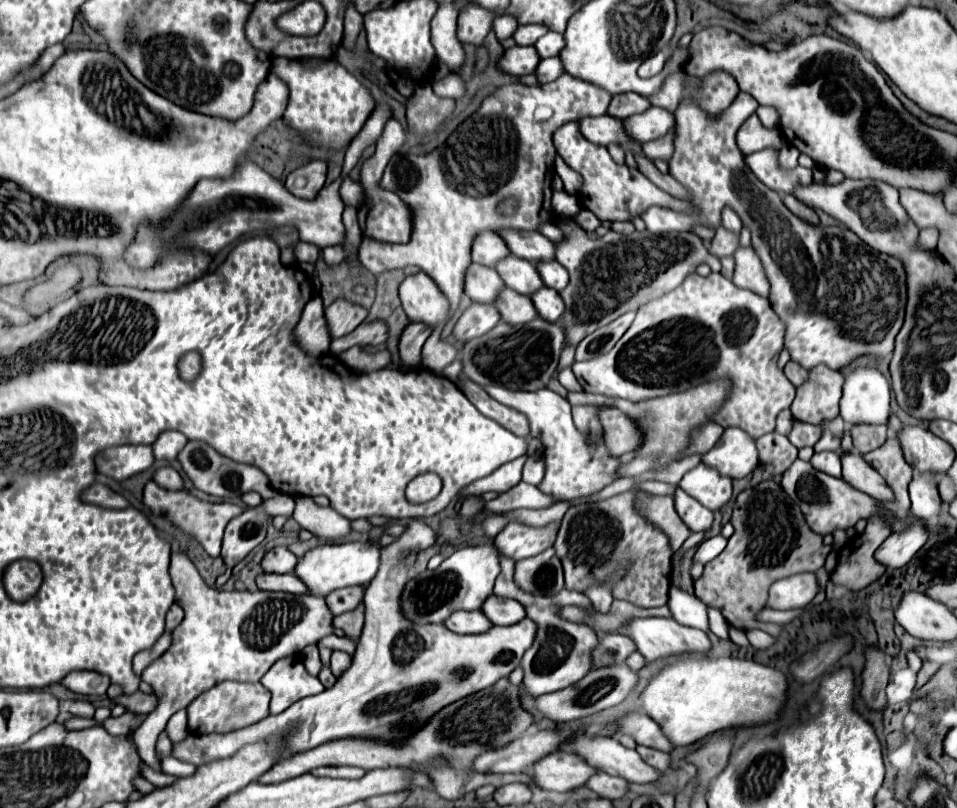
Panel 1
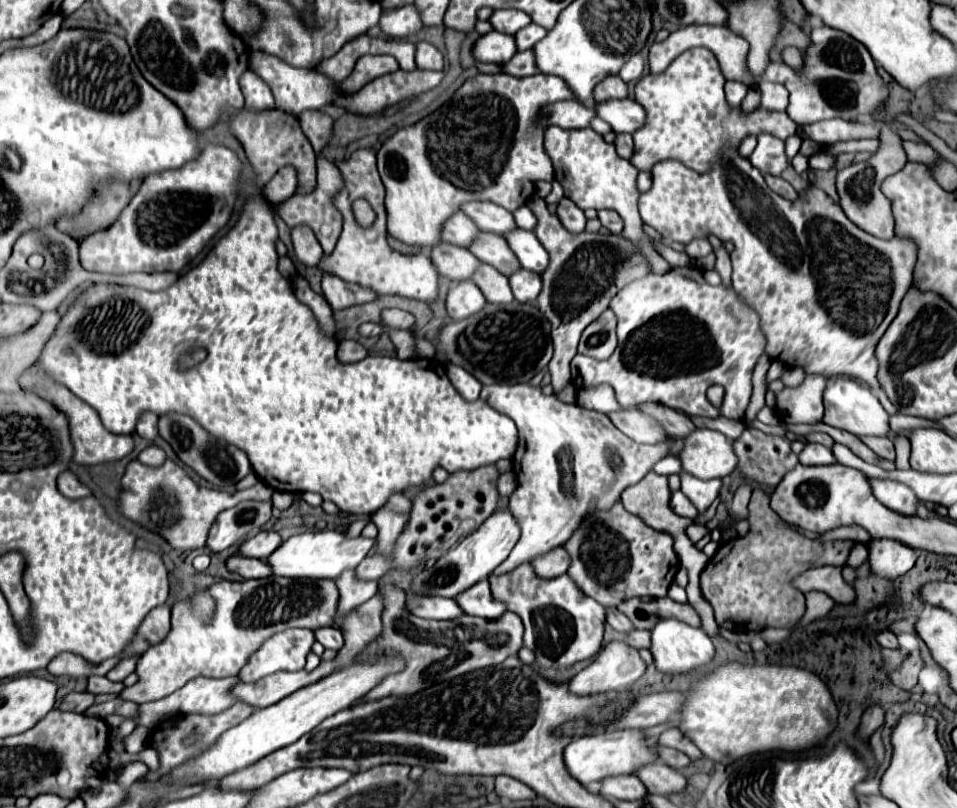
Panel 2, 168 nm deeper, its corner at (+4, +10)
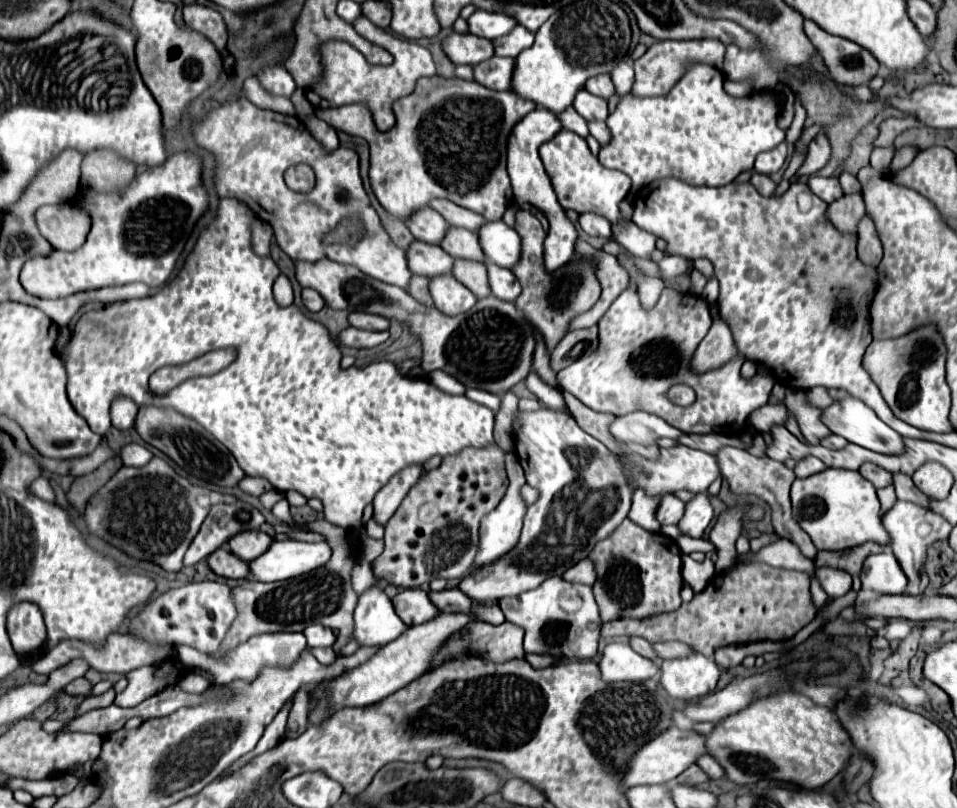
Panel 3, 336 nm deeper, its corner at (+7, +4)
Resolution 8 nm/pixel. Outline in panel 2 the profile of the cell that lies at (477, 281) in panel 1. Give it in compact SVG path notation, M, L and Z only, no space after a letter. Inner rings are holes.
M442 242L440 246L434 246L430 256L432 256L432 262L436 264L440 276L446 276L454 282L470 280L472 274L482 264L468 248L452 246L446 242Z

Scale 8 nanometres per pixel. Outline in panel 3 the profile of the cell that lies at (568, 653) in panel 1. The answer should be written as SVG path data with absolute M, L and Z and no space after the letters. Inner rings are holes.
M551 576L535 590L527 590L513 598L501 598L499 606L509 622L525 630L525 652L563 656L569 660L587 660L597 654L601 620L591 586L573 584L561 576ZM555 622L563 626L549 626Z

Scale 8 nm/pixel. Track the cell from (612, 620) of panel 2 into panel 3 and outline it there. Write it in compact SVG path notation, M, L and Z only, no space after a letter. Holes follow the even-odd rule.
M631 638L629 644L631 644L631 648L637 648L637 652L641 656L645 656L649 660L657 660L657 656L653 656L653 646L647 640L643 640L643 638Z

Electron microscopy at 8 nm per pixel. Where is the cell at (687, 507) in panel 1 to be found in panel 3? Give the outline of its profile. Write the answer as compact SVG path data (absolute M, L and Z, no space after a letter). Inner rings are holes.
M667 494L661 498L661 504L657 506L657 520L661 524L679 524L683 516L683 508L685 504L677 496Z

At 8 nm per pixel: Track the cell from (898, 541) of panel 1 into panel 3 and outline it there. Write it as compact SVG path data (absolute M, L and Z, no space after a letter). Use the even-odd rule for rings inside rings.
M889 550L881 554L873 554L865 560L861 570L863 590L873 590L879 594L903 594L905 586L907 586L907 578Z

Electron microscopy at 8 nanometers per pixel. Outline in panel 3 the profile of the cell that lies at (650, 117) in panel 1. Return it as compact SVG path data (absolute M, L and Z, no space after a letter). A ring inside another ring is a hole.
M585 90L577 92L573 100L573 108L585 118L585 120L605 120L607 118L607 100L597 98Z

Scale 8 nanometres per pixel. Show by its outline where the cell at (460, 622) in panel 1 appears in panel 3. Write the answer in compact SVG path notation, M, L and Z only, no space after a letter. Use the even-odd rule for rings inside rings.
M409 588L407 592L399 592L393 598L393 608L407 626L423 624L439 614L439 610L431 604L427 592L421 588Z

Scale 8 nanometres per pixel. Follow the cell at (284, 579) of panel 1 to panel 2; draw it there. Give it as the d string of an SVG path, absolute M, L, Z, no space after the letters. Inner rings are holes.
M232 556L228 560L228 570L240 574L242 578L268 578L272 576L272 568L264 560L256 558L244 558L244 556Z

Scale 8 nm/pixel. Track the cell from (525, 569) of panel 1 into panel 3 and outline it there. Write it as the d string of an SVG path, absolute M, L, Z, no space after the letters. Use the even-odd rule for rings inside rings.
M585 558L585 560L577 562L573 568L569 568L569 572L565 572L563 578L569 582L581 582L581 584L593 586L597 580L597 572L593 568L593 562L589 558Z

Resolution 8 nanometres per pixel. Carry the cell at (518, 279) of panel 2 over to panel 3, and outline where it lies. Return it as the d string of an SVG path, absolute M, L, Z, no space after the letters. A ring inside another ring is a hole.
M489 264L487 272L489 272L489 288L495 298L505 300L505 302L513 302L519 296L521 286L511 270L497 268L495 264Z

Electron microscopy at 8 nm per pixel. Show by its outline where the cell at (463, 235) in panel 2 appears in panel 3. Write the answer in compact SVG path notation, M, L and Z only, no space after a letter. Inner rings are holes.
M423 208L423 210L413 212L413 216L409 216L405 224L417 240L427 242L427 244L439 244L449 228L443 216L435 212L433 208Z

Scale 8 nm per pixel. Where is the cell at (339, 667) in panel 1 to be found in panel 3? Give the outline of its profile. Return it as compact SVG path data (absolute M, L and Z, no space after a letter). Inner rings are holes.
M313 624L313 626L309 626L309 628L305 628L305 638L307 638L307 646L309 648L325 648L325 646L333 646L335 644L335 634L329 630L329 628L325 628L325 626L321 626L321 624Z

